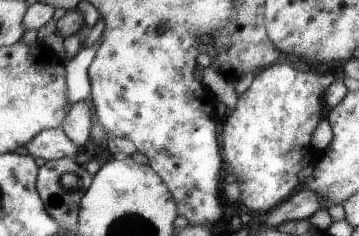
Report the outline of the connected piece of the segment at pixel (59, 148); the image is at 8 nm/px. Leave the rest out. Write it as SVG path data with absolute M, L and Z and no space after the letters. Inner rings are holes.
M59 127L41 130L25 144L25 149L29 156L45 161L69 157L77 151L75 144Z

